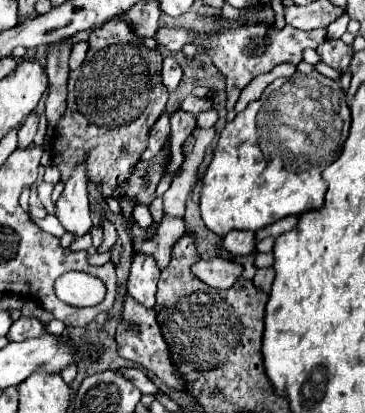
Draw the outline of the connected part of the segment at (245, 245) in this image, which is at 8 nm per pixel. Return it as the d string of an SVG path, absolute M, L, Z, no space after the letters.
M229 232L225 238L223 238L223 248L227 252L233 254L233 258L237 256L243 256L243 254L249 254L251 250L255 250L255 244L253 244L253 234L249 232Z

